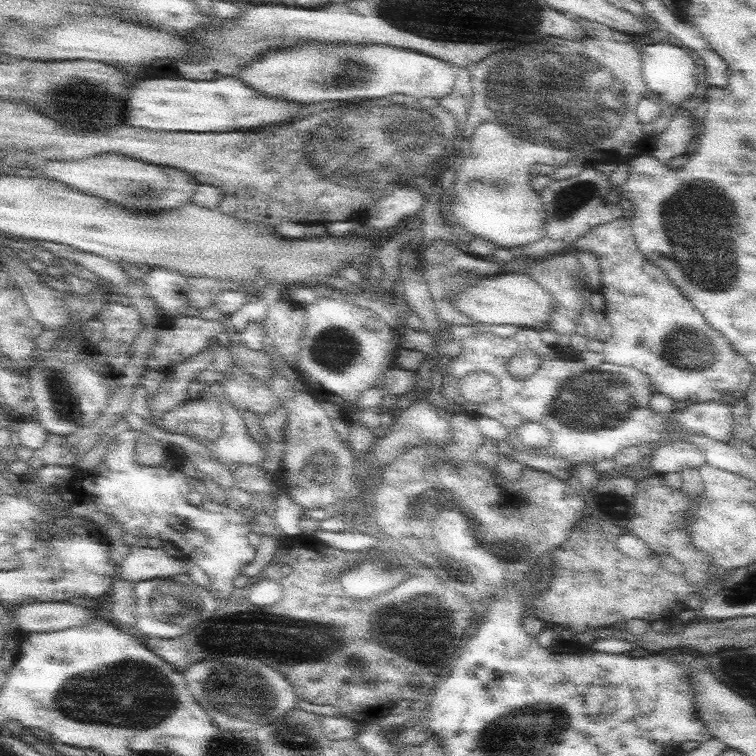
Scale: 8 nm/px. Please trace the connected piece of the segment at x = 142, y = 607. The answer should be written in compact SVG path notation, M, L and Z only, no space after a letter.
M189 574L137 582L134 598L137 604L136 632L152 639L178 638L186 634L214 615L222 602L208 589L198 585Z

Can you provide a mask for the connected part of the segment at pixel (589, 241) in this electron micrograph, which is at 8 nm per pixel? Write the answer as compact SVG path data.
M622 216L613 222L598 226L582 238L578 238L571 246L577 250L592 252L600 264L600 293L606 302L606 318L614 331L603 348L606 362L634 367L645 372L650 377L655 392L667 394L675 401L722 401L734 406L736 401L745 398L755 375L754 367L745 356L728 344L728 340L720 336L720 332L712 330L708 320L700 316L700 312L696 312L692 302L680 296L680 288L670 280L664 269L648 261L638 248L631 220L626 220Z

